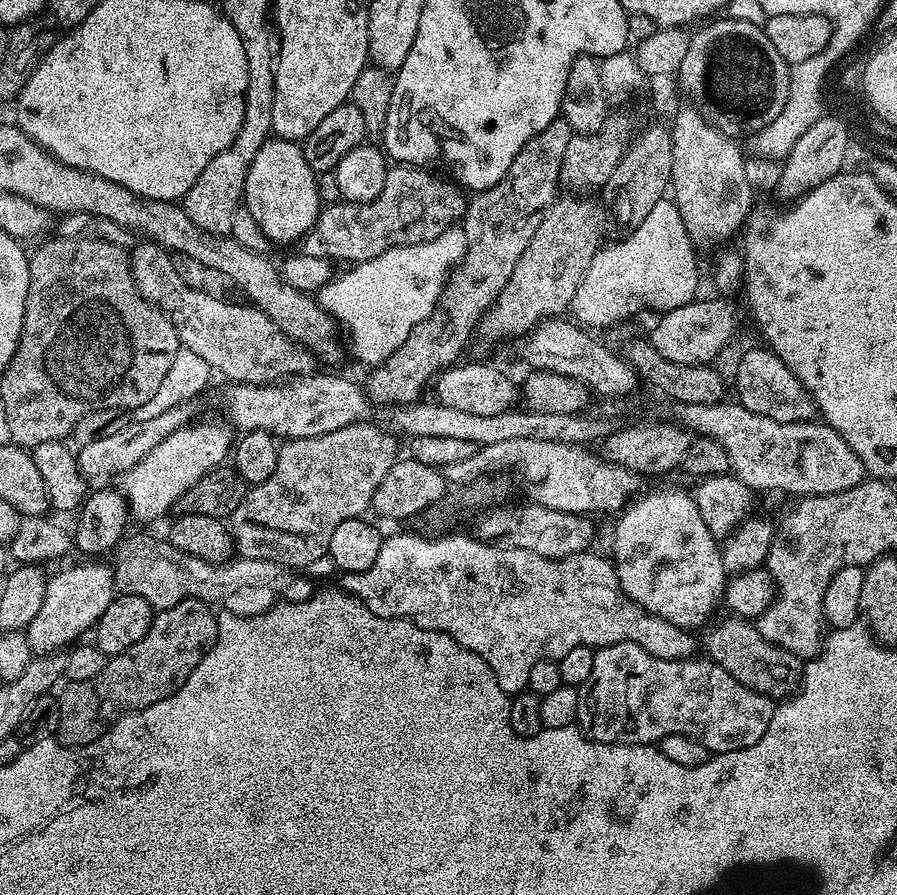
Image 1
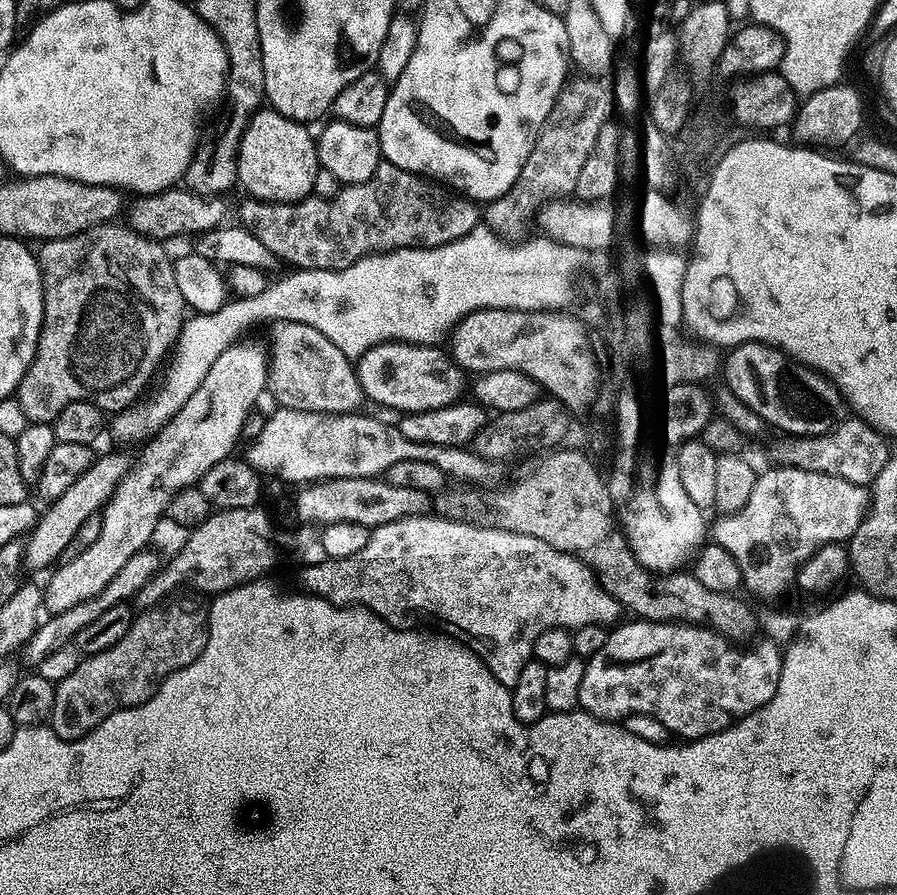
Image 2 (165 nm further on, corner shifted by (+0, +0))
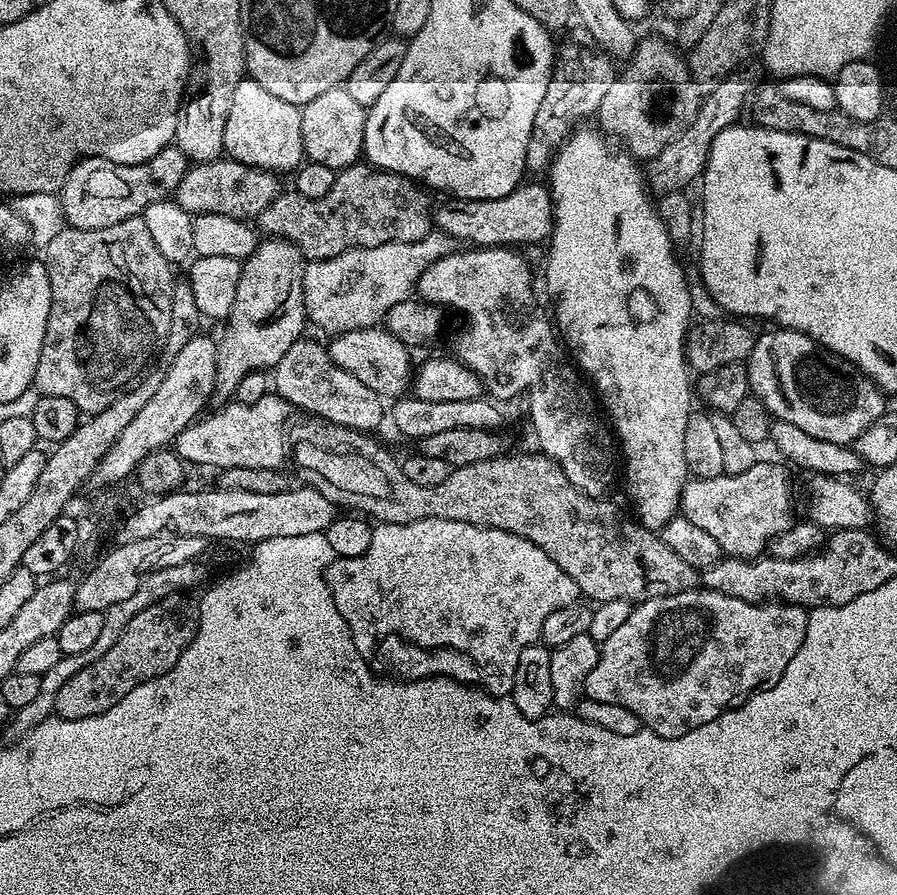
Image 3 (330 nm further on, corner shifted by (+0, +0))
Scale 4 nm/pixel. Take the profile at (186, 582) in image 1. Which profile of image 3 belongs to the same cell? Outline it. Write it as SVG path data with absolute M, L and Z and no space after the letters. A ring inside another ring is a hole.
M426 518L418 522L406 522L405 524L381 524L377 523L372 530L370 546L366 554L358 558L336 558L324 571L324 580L328 584L330 594L334 598L334 606L338 606L338 614L346 618L350 626L350 634L354 638L354 646L358 646L358 654L369 665L385 664L393 677L402 680L426 680L429 678L447 678L456 680L460 684L467 684L483 688L491 696L507 697L514 686L514 670L518 670L518 654L527 644L535 644L540 640L542 624L550 614L562 607L570 606L581 599L580 587L534 542L530 542L525 536L510 534L506 530L497 528L483 528L474 526L470 522L454 522L446 518Z

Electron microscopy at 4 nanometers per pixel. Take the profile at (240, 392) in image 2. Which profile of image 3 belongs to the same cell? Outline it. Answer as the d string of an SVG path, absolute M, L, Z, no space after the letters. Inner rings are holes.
M266 238L259 241L255 250L250 253L243 261L240 269L240 277L238 278L237 293L234 297L234 306L230 310L227 319L223 321L222 327L224 327L224 337L219 337L217 348L217 374L215 391L224 396L231 397L236 391L236 387L242 378L246 378L251 372L264 372L265 370L275 369L276 363L282 358L282 354L286 354L286 350L290 350L290 346L294 346L296 340L301 339L302 333L300 332L306 325L306 317L304 314L304 265L306 261L304 255L293 246L288 240L277 240L275 238Z

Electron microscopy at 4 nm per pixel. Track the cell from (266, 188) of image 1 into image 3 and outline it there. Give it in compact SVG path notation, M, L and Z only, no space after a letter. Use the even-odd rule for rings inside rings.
M245 78L235 87L231 98L223 144L229 159L275 174L291 173L300 168L305 159L300 108L275 97L256 80Z

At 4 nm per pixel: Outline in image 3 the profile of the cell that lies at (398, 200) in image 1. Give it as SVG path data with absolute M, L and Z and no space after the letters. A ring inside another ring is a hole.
M357 162L352 164L348 168L341 168L336 173L336 181L330 190L327 191L326 196L322 198L306 198L302 194L295 190L281 190L277 196L264 210L262 210L258 217L259 231L263 233L265 237L275 238L277 240L288 240L296 247L302 255L304 255L305 261L311 262L314 260L329 260L334 258L338 254L342 254L346 250L351 248L369 248L370 246L382 246L386 242L418 242L422 238L426 238L429 232L434 228L434 204L428 201L429 193L425 191L423 187L415 180L408 180L404 176L399 176L393 172L383 172L380 168L374 168L364 162Z

